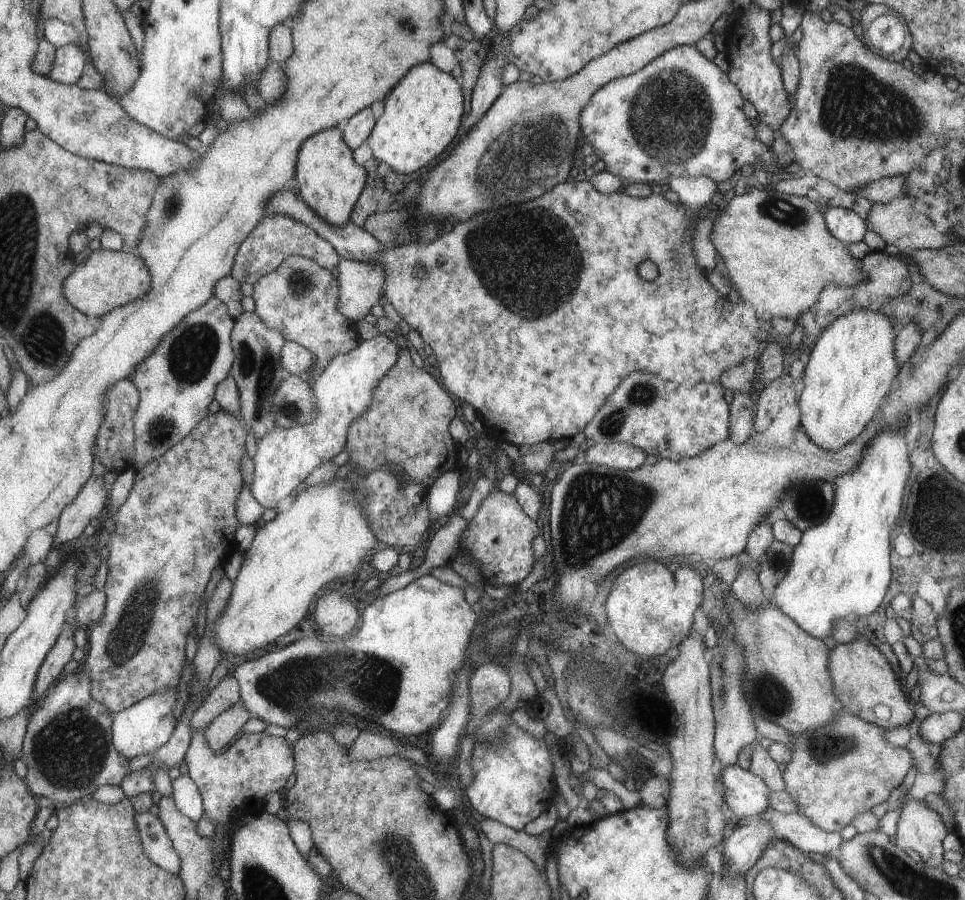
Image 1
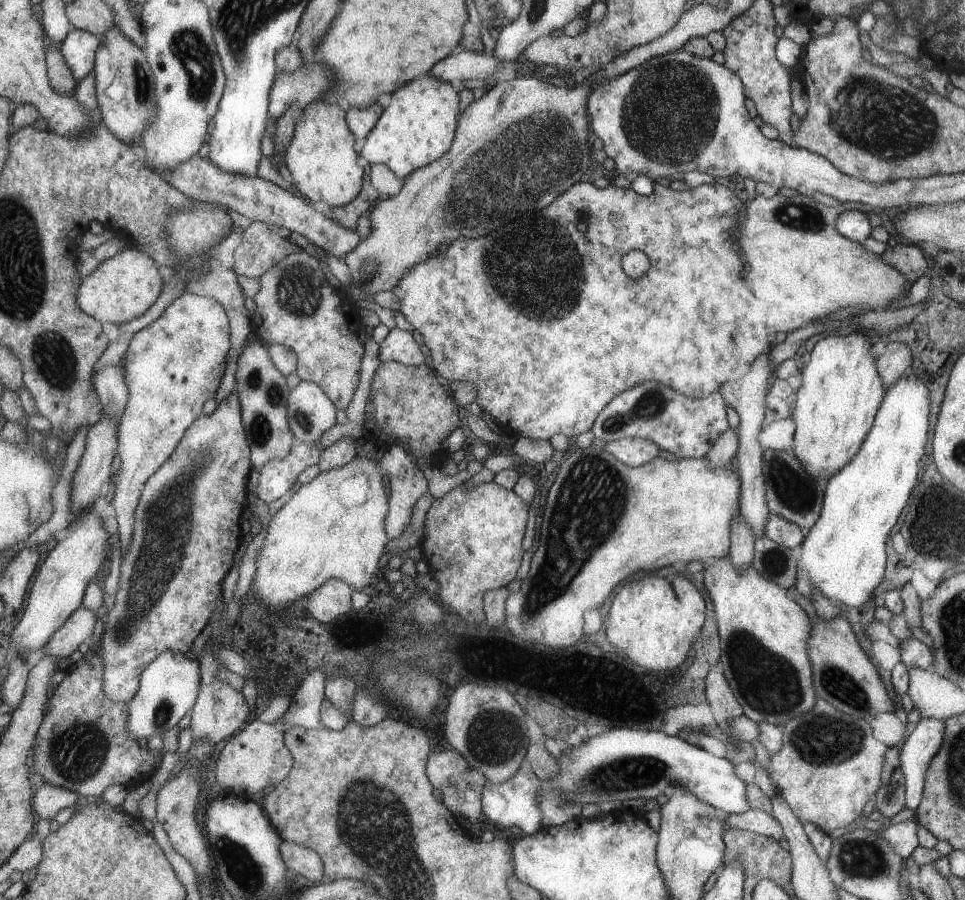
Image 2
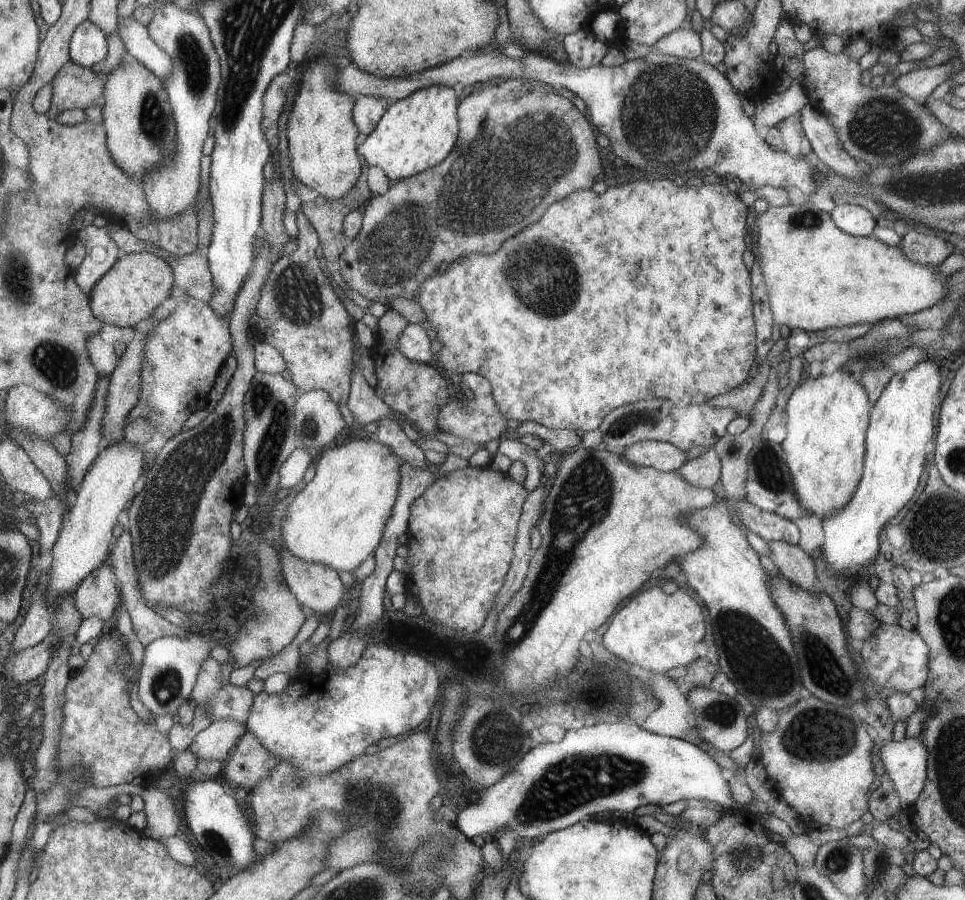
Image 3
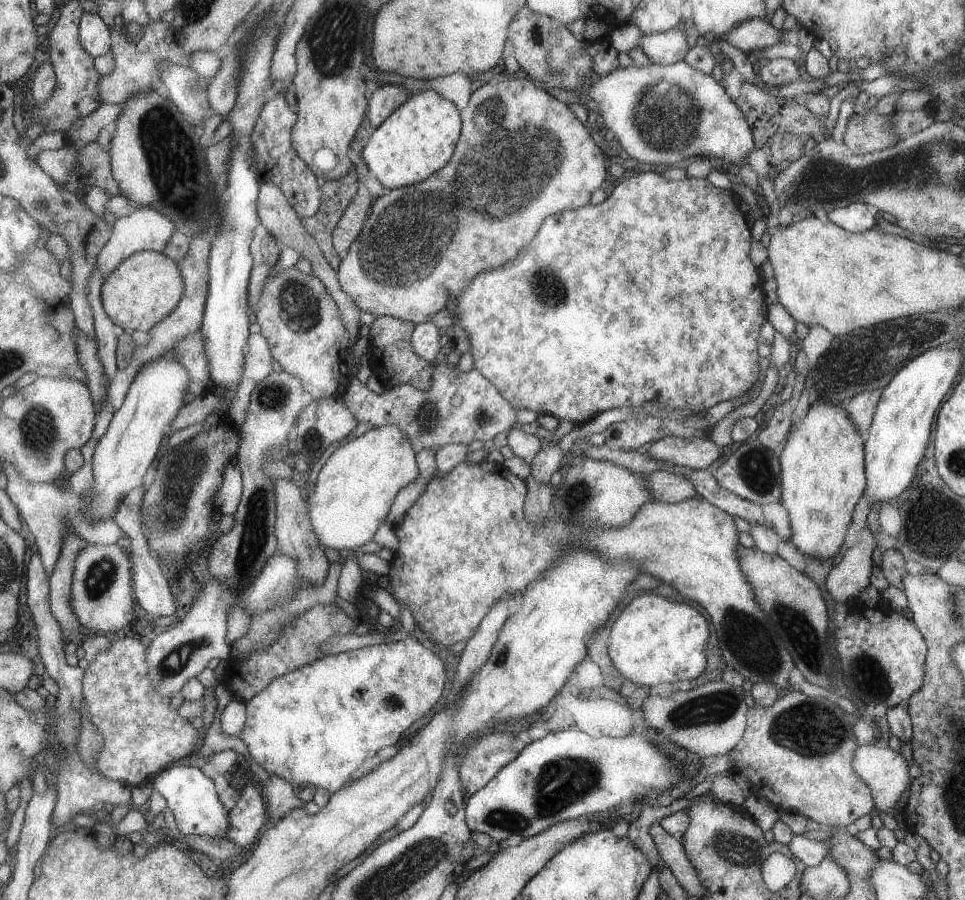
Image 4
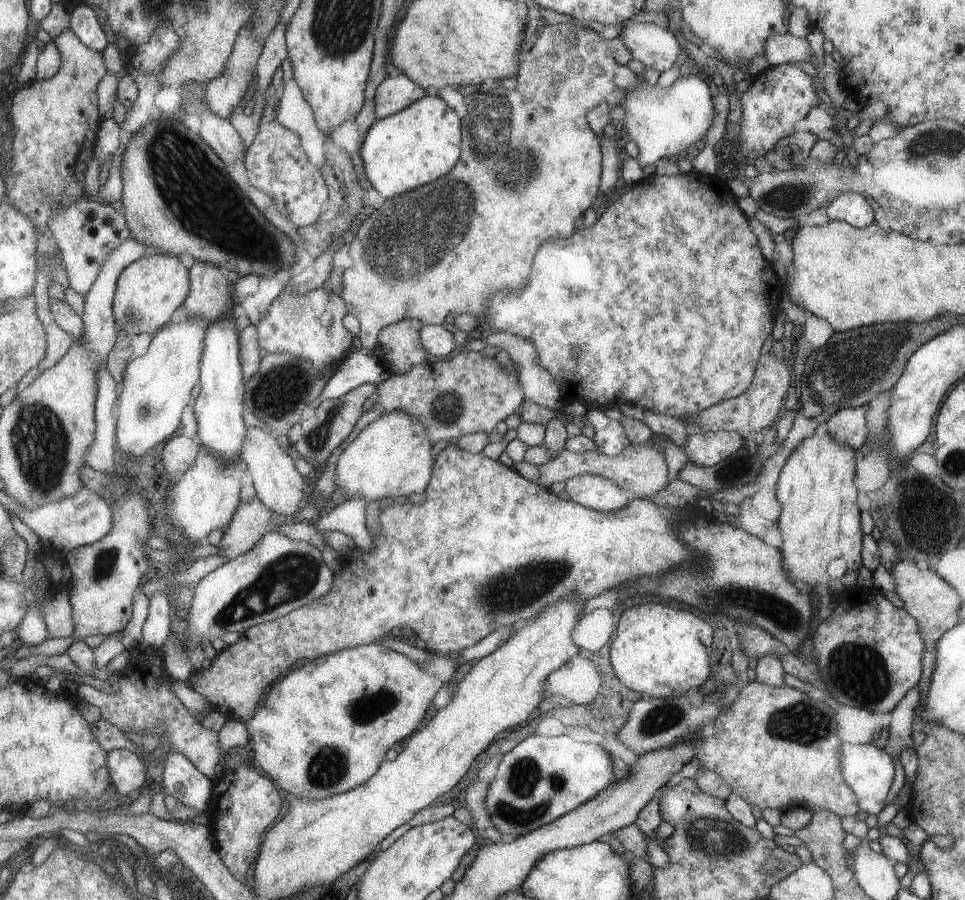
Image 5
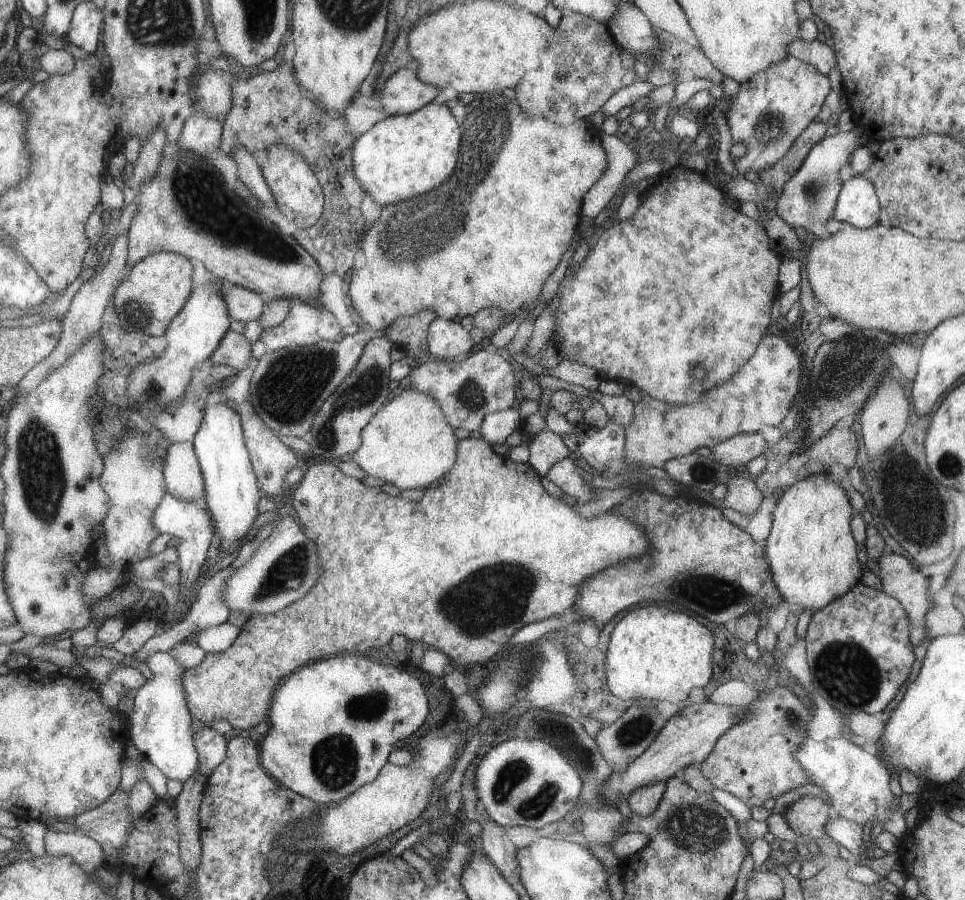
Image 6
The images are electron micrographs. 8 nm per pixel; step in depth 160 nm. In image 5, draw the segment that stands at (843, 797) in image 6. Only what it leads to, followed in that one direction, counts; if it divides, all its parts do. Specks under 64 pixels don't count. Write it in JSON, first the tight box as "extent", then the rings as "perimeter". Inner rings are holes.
{"extent":[839,742,893,815],"perimeter":[[[872,742],[869,744],[851,745],[849,743],[841,743],[839,750],[839,762],[841,762],[841,776],[848,784],[849,790],[853,790],[853,798],[857,798],[857,806],[859,810],[868,815],[877,815],[882,809],[887,798],[887,792],[893,780],[893,762],[891,758],[879,748],[875,748]]]}

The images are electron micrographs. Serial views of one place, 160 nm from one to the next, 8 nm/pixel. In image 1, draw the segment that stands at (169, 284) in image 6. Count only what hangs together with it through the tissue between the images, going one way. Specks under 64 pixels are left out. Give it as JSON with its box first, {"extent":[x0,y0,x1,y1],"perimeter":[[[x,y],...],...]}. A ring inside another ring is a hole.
{"extent":[64,248,151,318],"perimeter":[[[100,248],[75,267],[64,282],[64,293],[83,314],[103,318],[107,313],[136,301],[150,289],[151,278],[144,259],[137,254]]]}

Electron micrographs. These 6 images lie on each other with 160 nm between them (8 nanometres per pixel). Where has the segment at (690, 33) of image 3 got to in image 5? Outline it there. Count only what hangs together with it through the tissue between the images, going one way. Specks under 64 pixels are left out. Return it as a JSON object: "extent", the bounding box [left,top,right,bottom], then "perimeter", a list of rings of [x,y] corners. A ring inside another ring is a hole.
{"extent":[618,21,680,73],"perimeter":[[[625,21],[618,38],[630,56],[659,73],[669,70],[680,52],[675,36],[653,23]]]}

